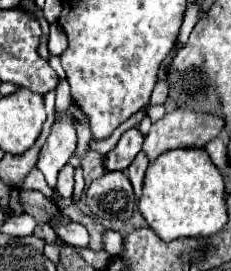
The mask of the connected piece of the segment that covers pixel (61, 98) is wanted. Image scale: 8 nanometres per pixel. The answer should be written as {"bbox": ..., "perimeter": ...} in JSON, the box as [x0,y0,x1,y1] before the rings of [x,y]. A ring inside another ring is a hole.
{"bbox":[55,79,72,114],"perimeter":[[[67,79],[61,80],[56,87],[56,101],[55,109],[59,114],[67,112],[69,106],[71,106],[72,97],[70,94],[70,86],[67,82]]]}

